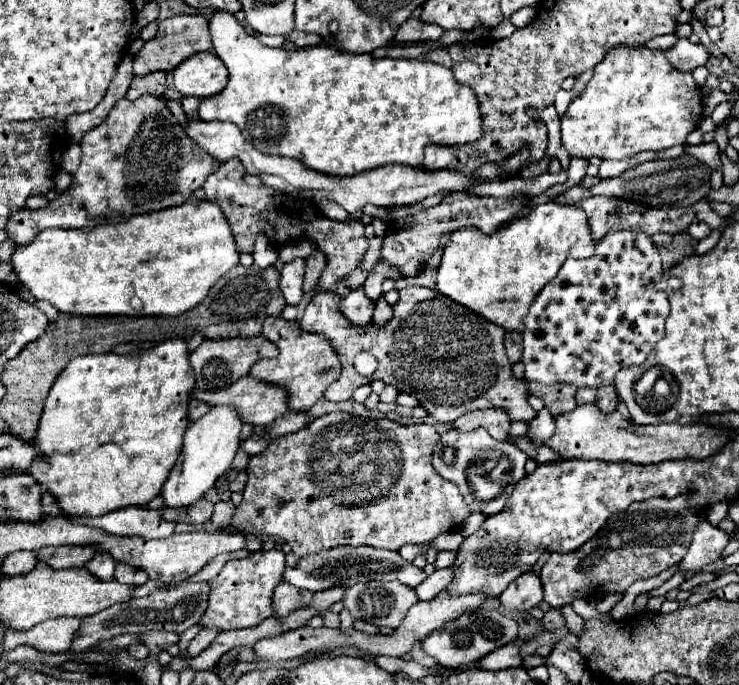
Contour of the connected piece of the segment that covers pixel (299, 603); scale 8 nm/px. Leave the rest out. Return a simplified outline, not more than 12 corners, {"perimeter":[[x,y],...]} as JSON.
{"perimeter":[[280,583],[272,595],[276,617],[306,607],[312,591]]}

